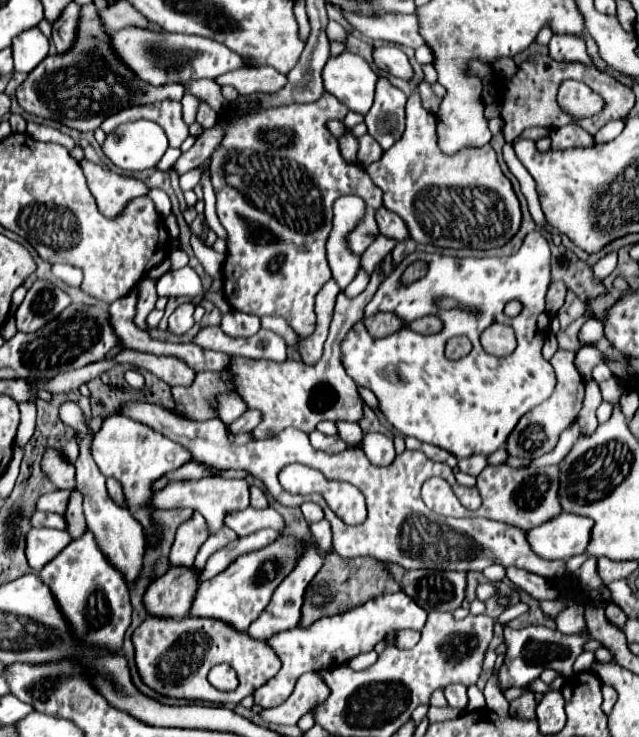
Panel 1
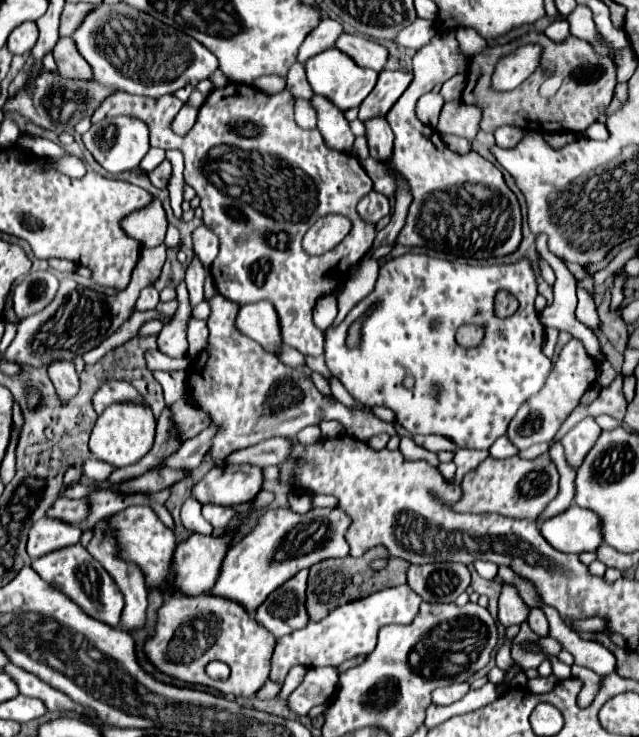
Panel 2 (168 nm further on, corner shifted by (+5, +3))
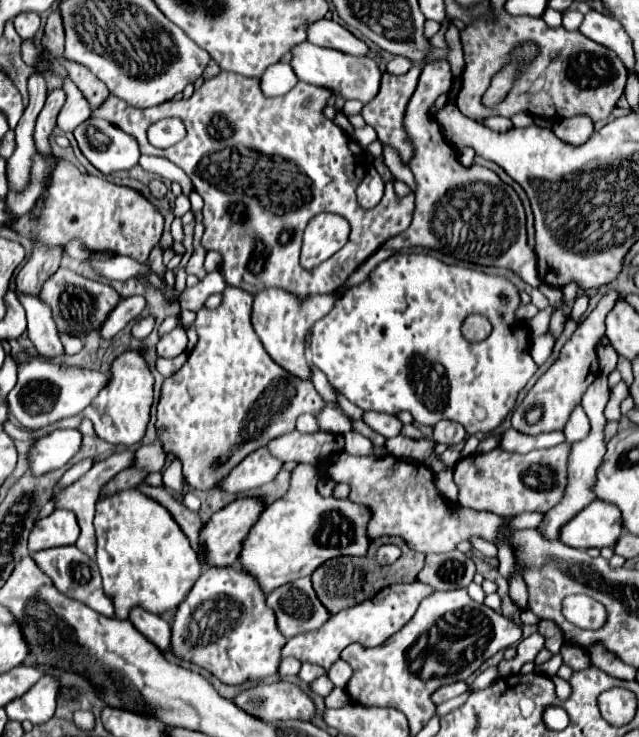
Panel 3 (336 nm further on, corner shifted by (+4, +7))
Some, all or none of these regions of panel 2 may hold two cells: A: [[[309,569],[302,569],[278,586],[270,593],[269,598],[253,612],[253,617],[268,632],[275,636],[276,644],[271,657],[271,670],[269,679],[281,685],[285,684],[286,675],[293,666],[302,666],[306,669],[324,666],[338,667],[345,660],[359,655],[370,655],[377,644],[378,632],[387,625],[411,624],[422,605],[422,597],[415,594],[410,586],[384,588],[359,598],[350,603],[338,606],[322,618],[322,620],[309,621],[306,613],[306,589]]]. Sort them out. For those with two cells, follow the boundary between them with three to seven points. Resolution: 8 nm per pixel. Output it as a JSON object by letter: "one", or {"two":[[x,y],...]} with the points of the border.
{"A":{"two":[[309,621],[303,627],[294,629],[290,633],[277,638]]}}

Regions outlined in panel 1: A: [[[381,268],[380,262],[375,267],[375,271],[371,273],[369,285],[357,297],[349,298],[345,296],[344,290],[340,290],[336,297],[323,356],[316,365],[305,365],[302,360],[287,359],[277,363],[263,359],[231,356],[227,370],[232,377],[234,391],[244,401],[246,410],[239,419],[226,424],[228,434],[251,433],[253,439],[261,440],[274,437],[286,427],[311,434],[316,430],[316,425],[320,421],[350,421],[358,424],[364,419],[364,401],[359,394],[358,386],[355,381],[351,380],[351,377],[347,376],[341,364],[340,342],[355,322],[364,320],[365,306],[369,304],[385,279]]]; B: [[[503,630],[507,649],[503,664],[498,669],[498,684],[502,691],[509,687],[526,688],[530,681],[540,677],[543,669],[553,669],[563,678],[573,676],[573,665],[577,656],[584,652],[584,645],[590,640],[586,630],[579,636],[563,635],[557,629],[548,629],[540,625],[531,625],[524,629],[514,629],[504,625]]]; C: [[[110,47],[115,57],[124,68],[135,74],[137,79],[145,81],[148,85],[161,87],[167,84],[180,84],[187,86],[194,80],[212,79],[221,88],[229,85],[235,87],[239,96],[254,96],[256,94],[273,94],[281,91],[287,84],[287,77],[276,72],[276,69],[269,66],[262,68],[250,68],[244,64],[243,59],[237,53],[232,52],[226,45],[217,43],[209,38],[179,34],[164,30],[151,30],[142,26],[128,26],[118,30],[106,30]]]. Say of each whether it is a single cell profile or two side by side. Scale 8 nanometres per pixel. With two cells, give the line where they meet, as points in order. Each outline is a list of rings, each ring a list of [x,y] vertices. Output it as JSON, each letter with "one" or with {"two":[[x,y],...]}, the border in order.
{"A":{"two":[[246,410],[255,409],[259,413],[259,421],[251,432]]},"B":"one","C":{"two":[[246,65],[224,72],[214,79]]}}

